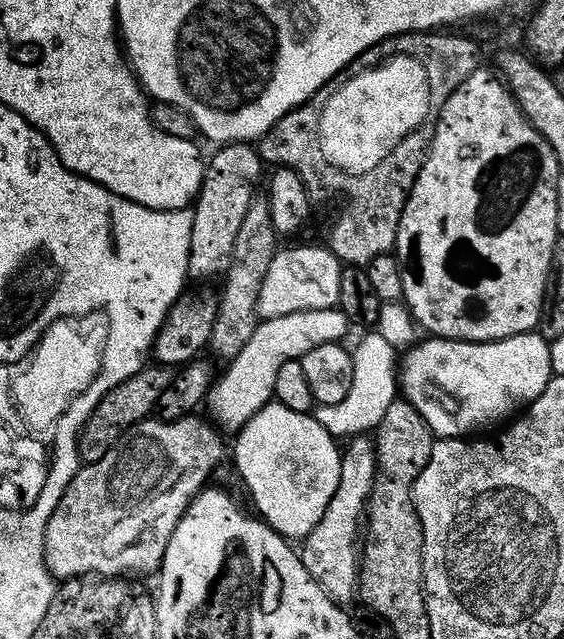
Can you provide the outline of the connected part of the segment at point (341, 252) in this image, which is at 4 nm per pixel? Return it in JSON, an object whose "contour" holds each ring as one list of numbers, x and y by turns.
{"contour":[[298,110,282,117,269,133,264,134,258,141,257,149,264,163,296,170,312,203,319,204,334,194,343,197,343,211,336,216,331,235,325,242,340,263,366,267,375,257,394,251,401,212,423,167,419,163,419,154,424,147,419,144,407,145,396,146,387,158,377,164,373,176,356,177,334,167,324,153,318,131,311,124,303,123]]}

